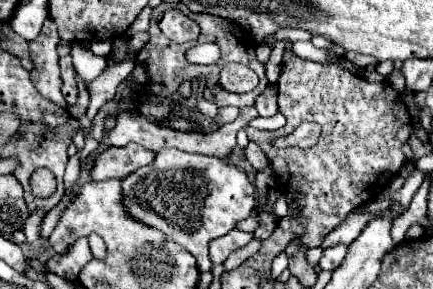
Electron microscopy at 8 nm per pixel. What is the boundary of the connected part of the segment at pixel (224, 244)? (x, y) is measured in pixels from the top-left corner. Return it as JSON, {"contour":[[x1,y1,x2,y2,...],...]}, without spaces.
{"contour":[[233,229,231,233,227,233,223,237,217,237,217,239,213,239,213,243,209,243,209,257,215,265,223,265,225,259,233,251,245,247,251,239,253,239,253,233,243,233,243,231]]}

